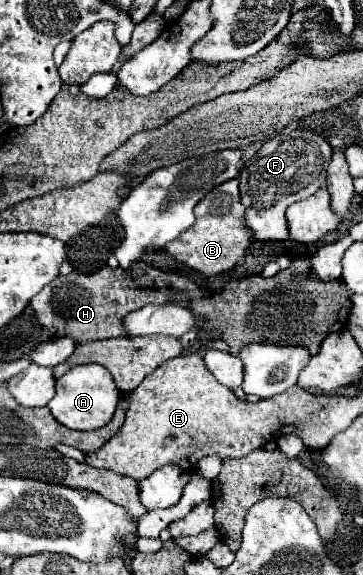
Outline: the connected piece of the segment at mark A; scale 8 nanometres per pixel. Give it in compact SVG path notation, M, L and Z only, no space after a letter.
M79 365L57 379L57 393L47 403L47 407L51 415L67 429L93 431L93 429L101 429L111 421L117 401L119 401L117 385L111 373L103 365Z

